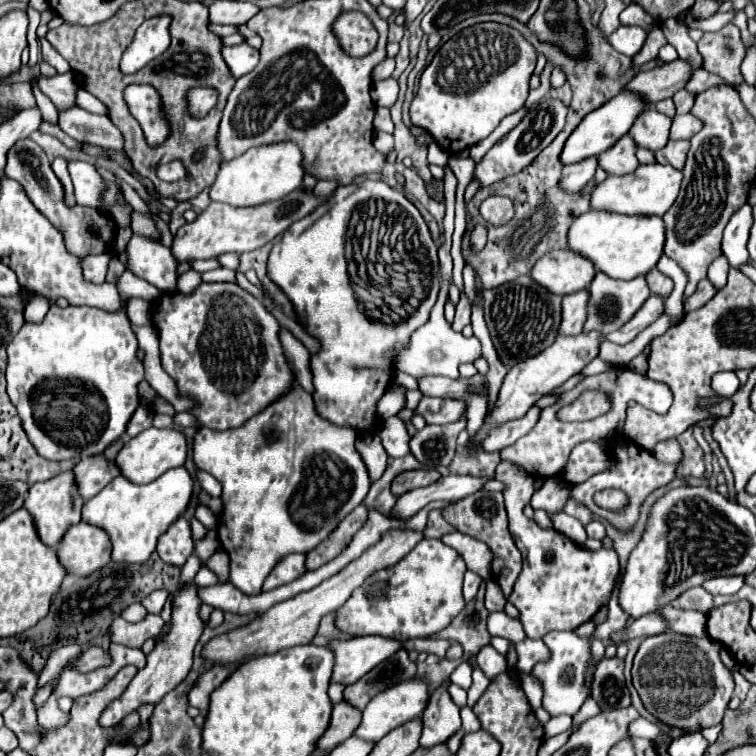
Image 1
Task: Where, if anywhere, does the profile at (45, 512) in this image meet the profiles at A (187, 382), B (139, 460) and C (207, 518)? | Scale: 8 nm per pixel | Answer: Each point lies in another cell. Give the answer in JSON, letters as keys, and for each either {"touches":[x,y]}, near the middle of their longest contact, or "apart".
{"A":"apart","B":"apart","C":"apart"}

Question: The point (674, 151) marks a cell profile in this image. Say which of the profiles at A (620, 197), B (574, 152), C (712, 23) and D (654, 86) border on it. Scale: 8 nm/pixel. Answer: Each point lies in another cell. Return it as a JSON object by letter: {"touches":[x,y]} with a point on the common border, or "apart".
{"A":{"touches":[669,164]},"B":"apart","C":"apart","D":"apart"}

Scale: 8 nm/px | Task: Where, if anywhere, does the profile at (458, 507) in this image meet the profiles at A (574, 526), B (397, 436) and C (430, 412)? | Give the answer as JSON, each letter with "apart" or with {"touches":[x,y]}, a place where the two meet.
{"A":"apart","B":"apart","C":"apart"}

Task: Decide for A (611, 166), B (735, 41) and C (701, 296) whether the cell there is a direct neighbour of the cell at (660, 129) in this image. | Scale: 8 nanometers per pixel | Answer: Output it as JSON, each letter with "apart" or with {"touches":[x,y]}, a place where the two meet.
{"A":{"touches":[632,141]},"B":"apart","C":"apart"}

